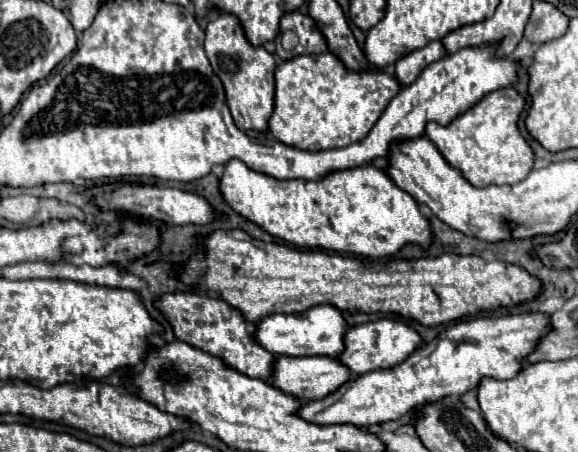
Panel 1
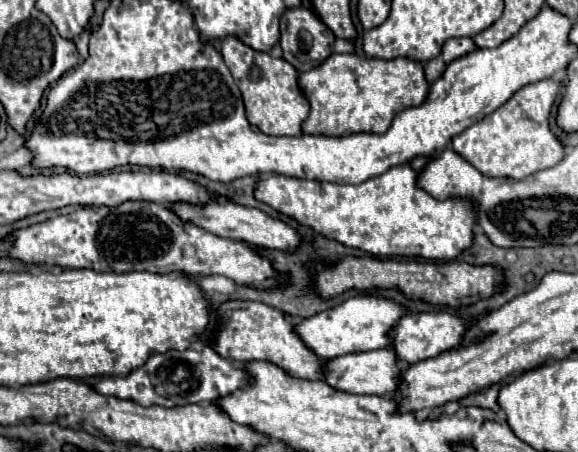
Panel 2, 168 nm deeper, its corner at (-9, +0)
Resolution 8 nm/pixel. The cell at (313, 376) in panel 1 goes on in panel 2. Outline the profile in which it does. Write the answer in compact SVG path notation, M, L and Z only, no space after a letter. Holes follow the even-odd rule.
M376 350L376 352L356 352L348 356L336 356L328 360L328 376L324 376L326 384L332 384L332 388L340 388L342 392L350 394L374 394L374 396L386 396L396 390L400 364L396 362L396 356L392 350Z

